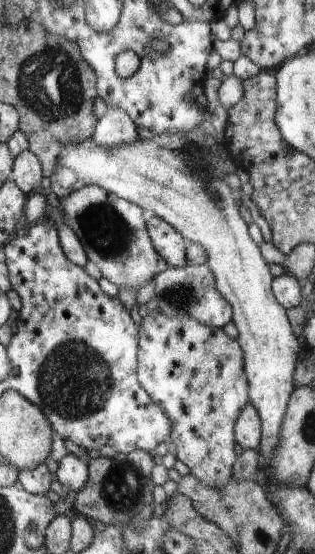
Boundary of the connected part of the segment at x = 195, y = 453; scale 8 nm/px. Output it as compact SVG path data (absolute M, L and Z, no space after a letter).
M152 310L144 317L144 322L140 326L142 330L142 350L138 350L138 378L142 378L142 386L146 386L146 390L150 390L150 394L154 394L154 398L158 398L158 402L162 402L162 408L165 414L173 421L173 433L170 434L170 441L176 444L176 456L190 468L194 475L204 486L210 488L222 488L228 480L231 479L233 473L234 462L236 462L236 452L234 452L234 422L241 416L241 410L245 408L248 402L248 384L246 384L245 374L245 352L241 348L241 344L228 338L222 330L206 326L194 320L192 316L188 316L182 312L179 316L170 316L162 310Z

